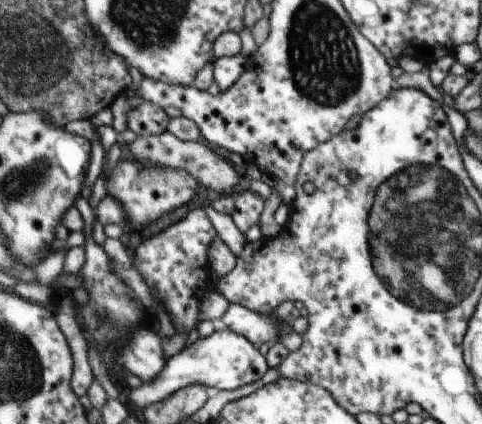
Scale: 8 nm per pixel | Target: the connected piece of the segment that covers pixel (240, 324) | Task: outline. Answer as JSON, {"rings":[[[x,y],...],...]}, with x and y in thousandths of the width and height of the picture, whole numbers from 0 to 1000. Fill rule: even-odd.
{"rings":[[[479,715],[459,755],[481,783],[533,818],[550,807],[564,814],[577,802],[577,762],[564,741],[529,738],[502,719]]]}

